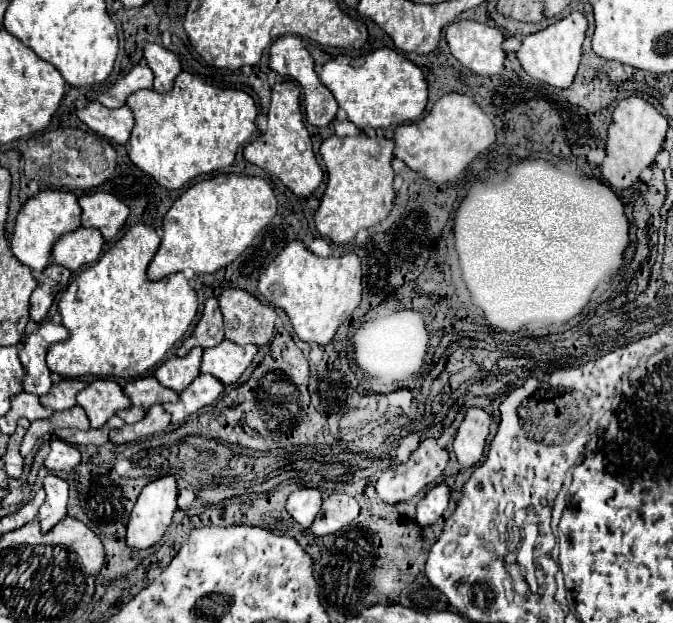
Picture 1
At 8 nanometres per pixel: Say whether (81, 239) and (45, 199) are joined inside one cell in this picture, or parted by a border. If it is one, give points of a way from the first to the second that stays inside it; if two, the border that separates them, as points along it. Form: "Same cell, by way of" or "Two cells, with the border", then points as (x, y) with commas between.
Two cells, with the border (53, 263), (53, 249), (56, 242), (59, 242), (62, 236), (75, 232), (81, 227)

